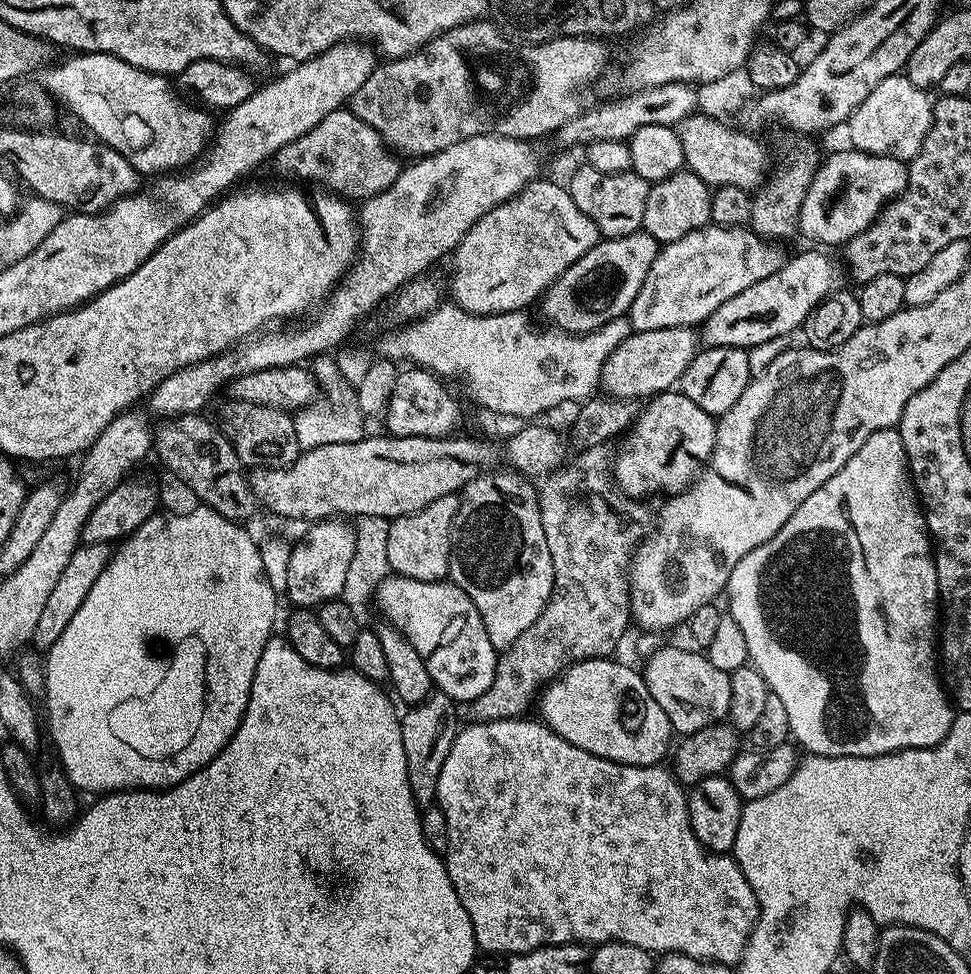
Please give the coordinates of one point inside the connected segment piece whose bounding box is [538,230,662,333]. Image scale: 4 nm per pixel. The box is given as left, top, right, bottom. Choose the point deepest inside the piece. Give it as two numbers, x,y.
600,287

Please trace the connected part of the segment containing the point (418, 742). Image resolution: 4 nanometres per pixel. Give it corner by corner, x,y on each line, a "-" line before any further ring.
433,691
421,704
411,705
405,711
408,713
400,716
402,750
406,750
406,778
417,805
428,806
435,801
438,774
442,774
442,762
446,762
446,754
450,754
450,746
454,746
458,731
456,708
457,705
446,694

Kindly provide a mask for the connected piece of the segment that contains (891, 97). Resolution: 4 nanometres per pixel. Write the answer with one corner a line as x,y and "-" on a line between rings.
897,74
890,78
882,78
870,94
866,94
866,102
850,114
846,121
848,140
858,152
869,152
879,156
898,158
905,162
913,160
922,150
922,142
926,142
926,134
934,123
932,112
934,100
925,89
914,86
907,75

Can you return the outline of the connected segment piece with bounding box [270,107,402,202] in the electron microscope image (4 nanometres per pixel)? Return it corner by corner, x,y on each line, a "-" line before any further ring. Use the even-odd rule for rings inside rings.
343,107
326,114
326,118
322,118
314,130
306,130
302,138
294,138
294,142
282,146
270,164
284,176
309,180
312,184
321,184
324,187
321,189
341,198
363,202
374,194
380,194
396,181
402,160
385,144
374,126
366,126
362,118

